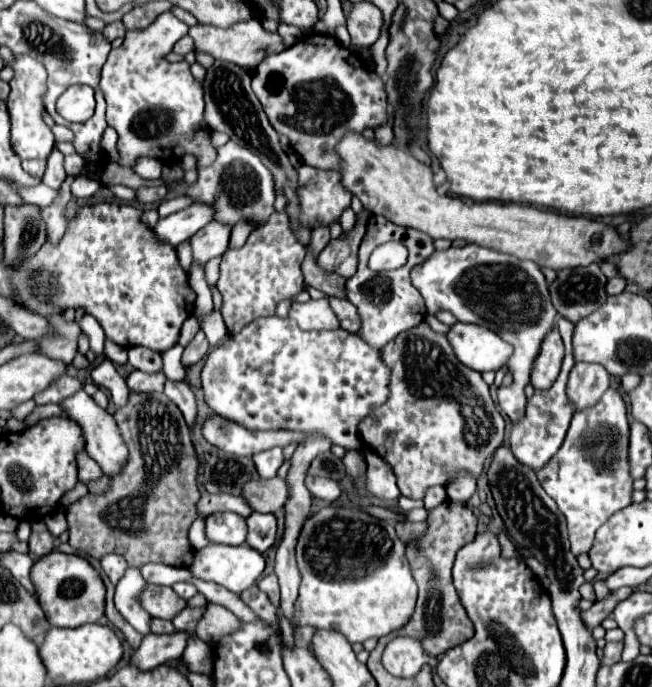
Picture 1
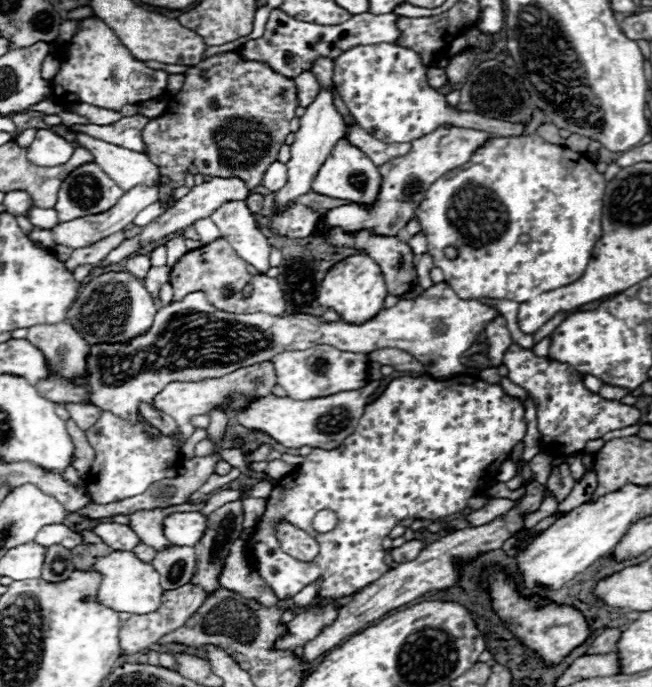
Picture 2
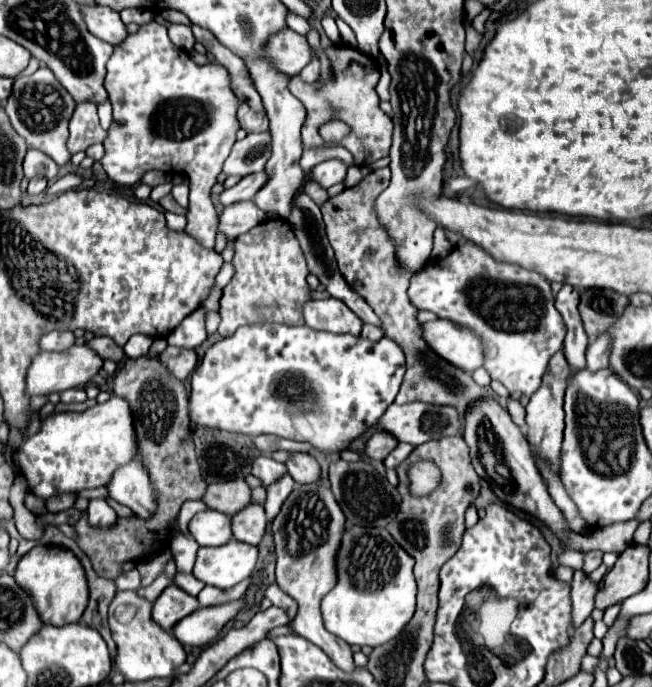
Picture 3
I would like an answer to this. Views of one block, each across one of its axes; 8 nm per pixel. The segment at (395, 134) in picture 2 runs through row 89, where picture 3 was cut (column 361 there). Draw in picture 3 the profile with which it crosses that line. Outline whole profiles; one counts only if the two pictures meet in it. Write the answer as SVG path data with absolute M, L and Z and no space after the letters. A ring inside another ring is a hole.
M274 322L240 326L232 336L212 344L194 370L190 420L196 426L200 424L248 436L274 434L288 440L310 442L324 452L340 452L356 440L364 428L370 428L394 402L404 370L404 354L400 346L388 338L372 342L362 336L330 334L308 326L286 326ZM292 390L298 390L302 398L294 396Z

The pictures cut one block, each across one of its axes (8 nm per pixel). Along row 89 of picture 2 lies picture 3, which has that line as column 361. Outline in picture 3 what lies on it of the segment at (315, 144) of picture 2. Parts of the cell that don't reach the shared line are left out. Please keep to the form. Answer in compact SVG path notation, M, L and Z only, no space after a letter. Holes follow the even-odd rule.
M338 298L310 300L302 308L304 324L314 330L326 330L334 334L360 334L362 320Z

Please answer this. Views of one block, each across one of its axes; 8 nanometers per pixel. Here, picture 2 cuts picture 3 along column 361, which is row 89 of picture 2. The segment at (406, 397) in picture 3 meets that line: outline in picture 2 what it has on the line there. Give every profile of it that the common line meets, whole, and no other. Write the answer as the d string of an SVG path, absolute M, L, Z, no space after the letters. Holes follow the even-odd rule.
M236 52L212 56L184 74L184 88L170 98L168 110L142 130L150 160L170 178L172 188L184 185L188 164L196 162L200 174L238 176L254 190L260 186L266 168L278 158L286 134L290 134L286 126L298 106L294 82L276 74L266 62L244 62ZM260 124L268 134L278 130L276 136L260 136Z

